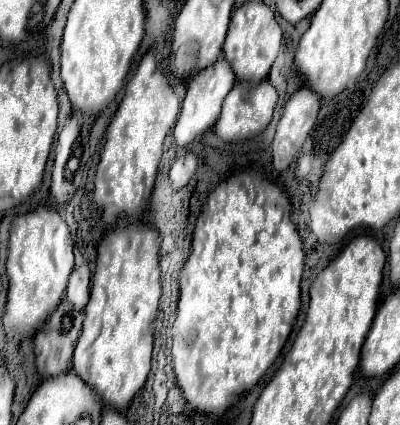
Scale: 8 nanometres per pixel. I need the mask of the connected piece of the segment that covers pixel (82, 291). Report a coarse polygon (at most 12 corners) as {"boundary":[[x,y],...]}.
{"boundary":[[75,267],[65,297],[75,309],[89,301],[89,267]]}

